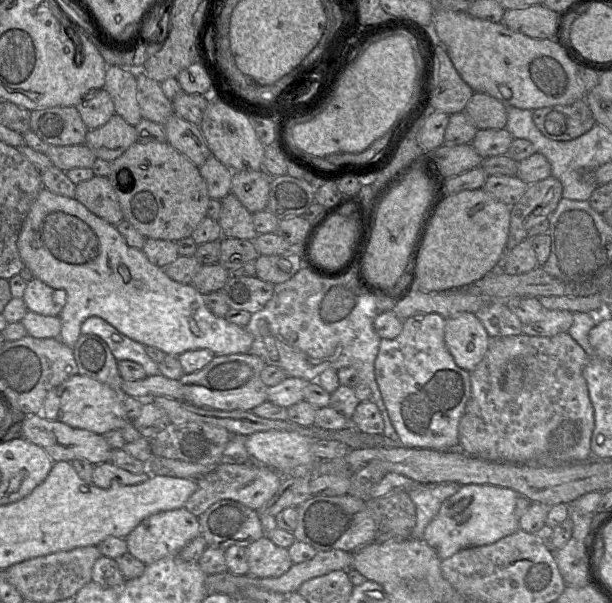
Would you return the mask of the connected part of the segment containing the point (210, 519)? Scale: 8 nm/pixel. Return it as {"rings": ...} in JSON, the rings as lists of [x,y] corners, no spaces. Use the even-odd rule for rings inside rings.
{"rings":[[[230,499],[212,504],[198,519],[200,535],[214,548],[247,547],[266,535],[259,513]]]}

